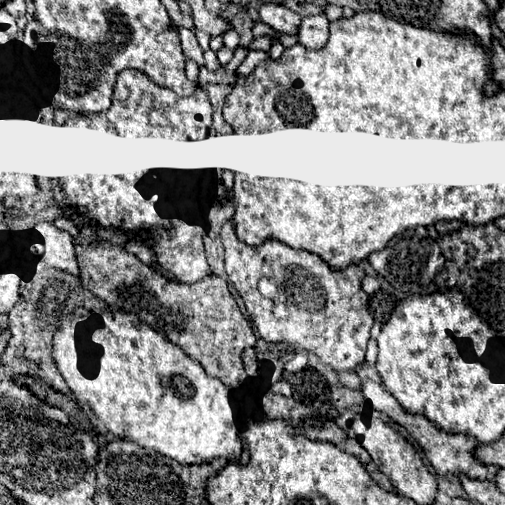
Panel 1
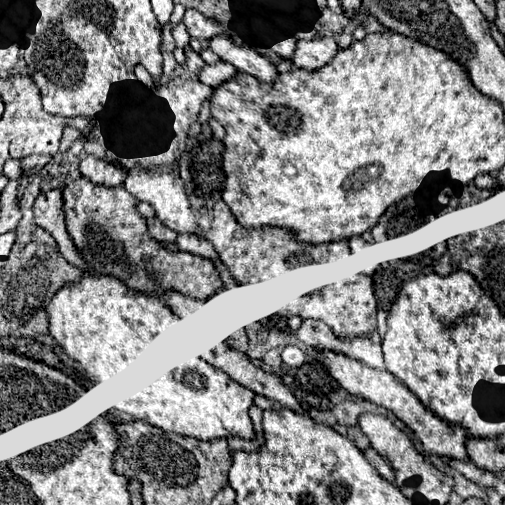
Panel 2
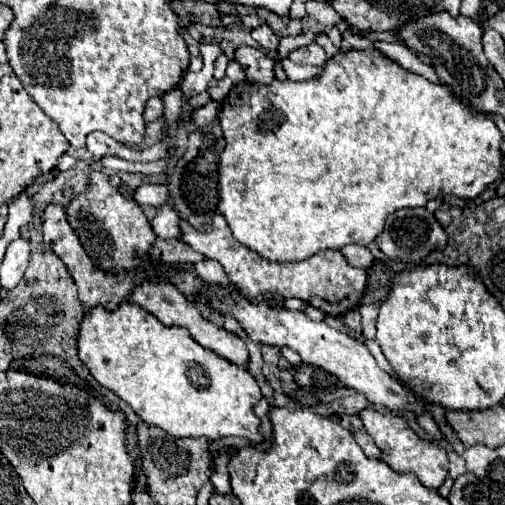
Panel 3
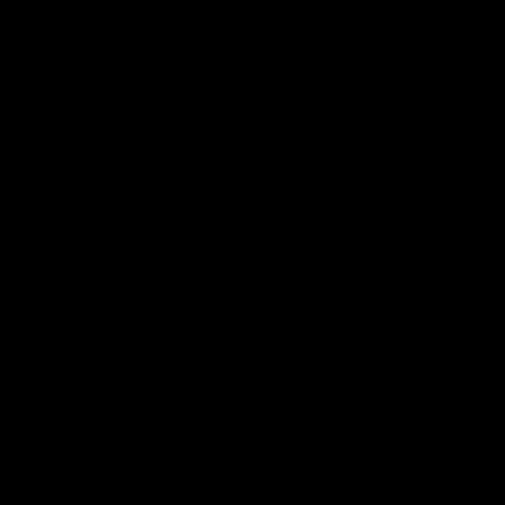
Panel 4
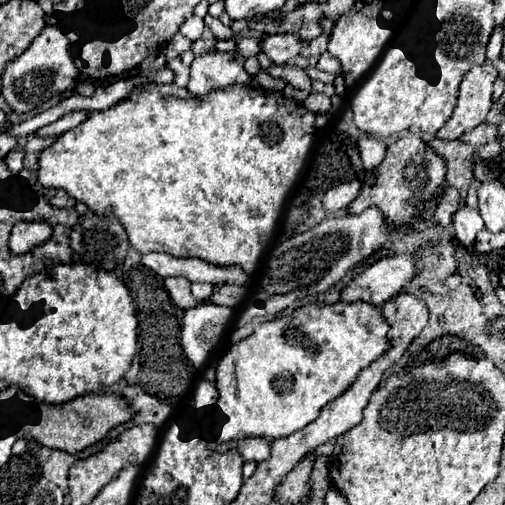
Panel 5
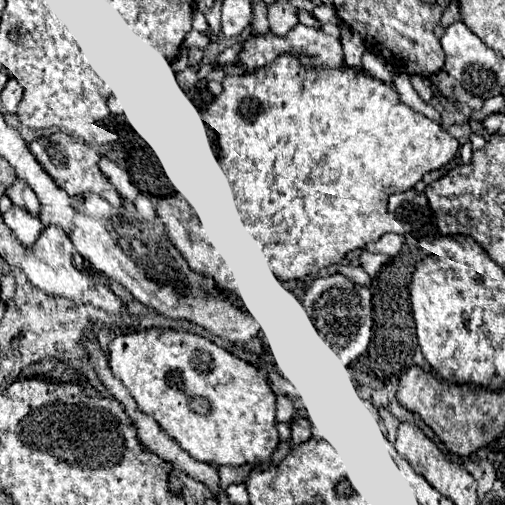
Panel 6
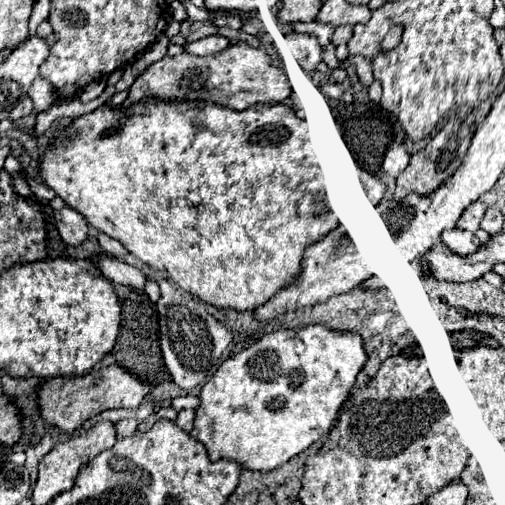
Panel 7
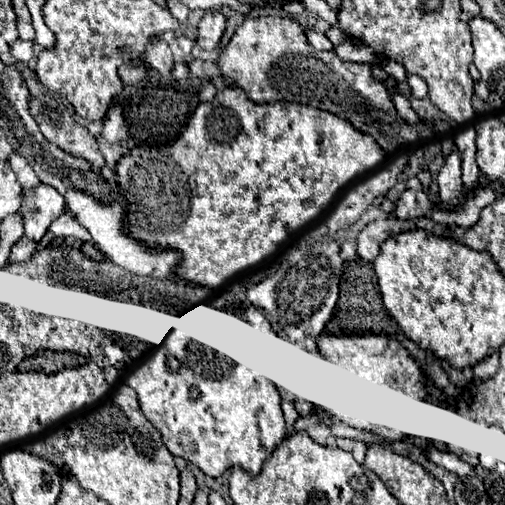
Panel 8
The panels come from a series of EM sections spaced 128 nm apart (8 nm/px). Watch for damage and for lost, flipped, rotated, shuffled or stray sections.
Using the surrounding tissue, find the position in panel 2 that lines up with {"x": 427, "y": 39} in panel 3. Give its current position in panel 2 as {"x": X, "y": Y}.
{"x": 430, "y": 20}

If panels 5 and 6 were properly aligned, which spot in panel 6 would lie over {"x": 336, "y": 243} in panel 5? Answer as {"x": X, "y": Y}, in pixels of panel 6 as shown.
{"x": 154, "y": 266}

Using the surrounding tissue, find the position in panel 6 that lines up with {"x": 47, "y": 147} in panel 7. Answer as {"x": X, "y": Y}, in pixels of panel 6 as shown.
{"x": 428, "y": 132}

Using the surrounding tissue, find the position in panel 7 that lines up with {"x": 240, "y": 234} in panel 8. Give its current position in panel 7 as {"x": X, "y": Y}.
{"x": 253, "y": 240}

